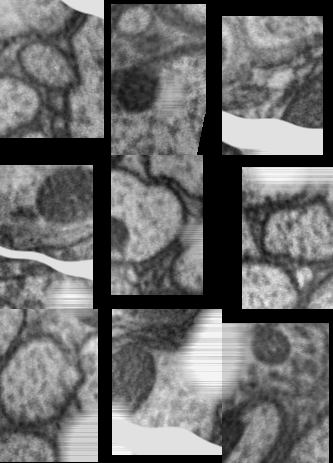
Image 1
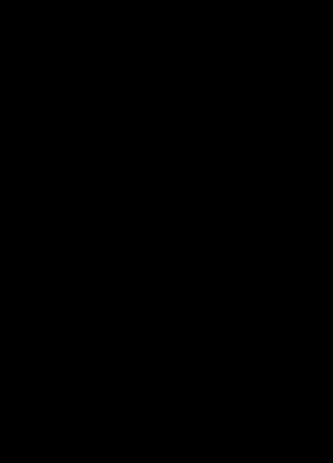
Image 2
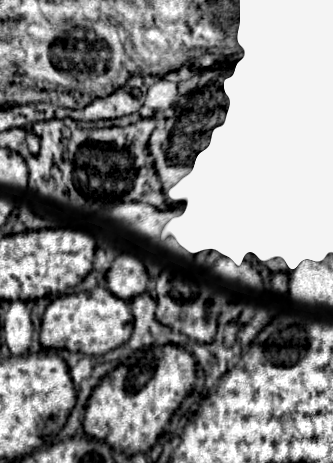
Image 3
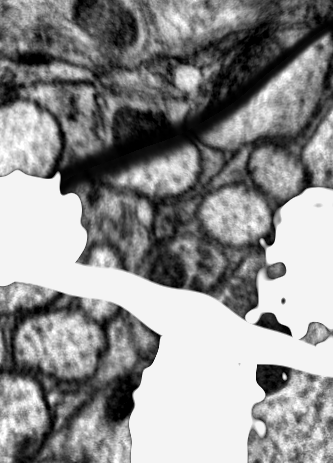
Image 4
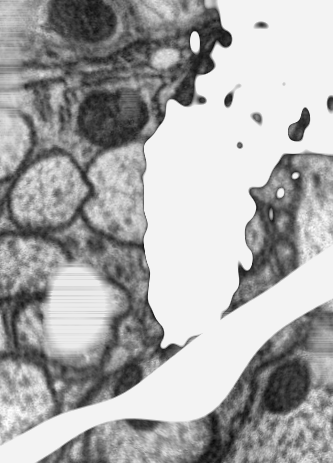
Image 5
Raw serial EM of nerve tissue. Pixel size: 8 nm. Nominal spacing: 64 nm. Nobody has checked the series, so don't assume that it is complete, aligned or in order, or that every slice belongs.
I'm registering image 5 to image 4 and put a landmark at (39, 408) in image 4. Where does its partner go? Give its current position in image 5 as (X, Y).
(45, 396)

